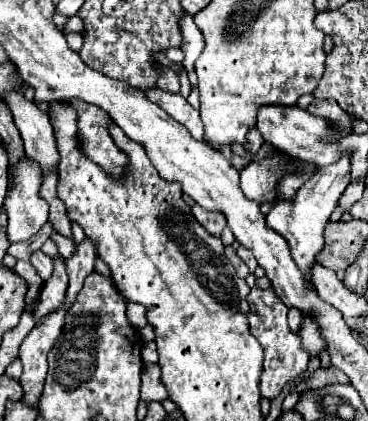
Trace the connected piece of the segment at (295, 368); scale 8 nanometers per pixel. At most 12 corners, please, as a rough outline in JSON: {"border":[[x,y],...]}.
{"border":[[253,287],[247,321],[263,347],[261,397],[307,371],[309,353],[287,307]]}

